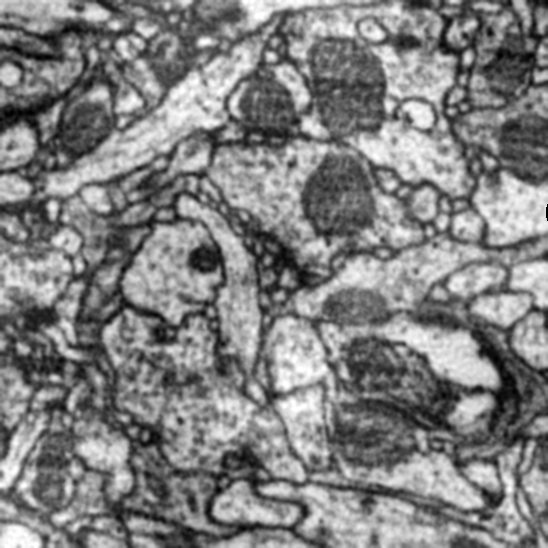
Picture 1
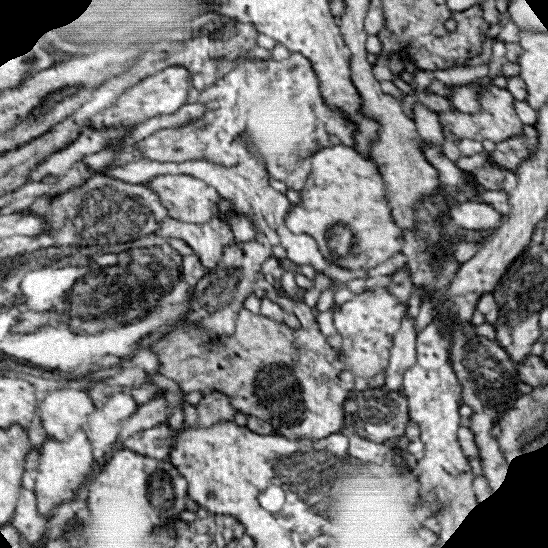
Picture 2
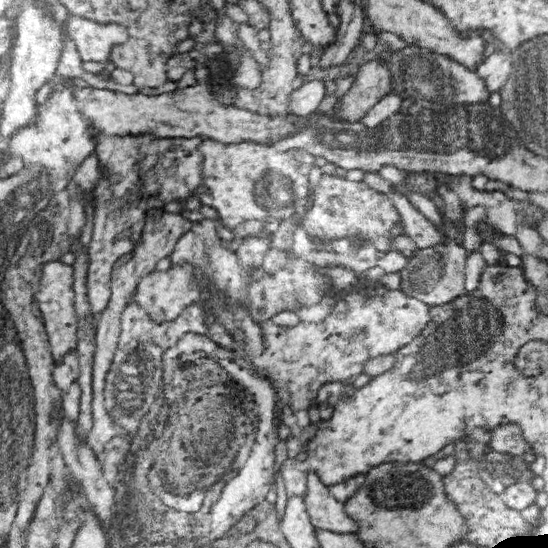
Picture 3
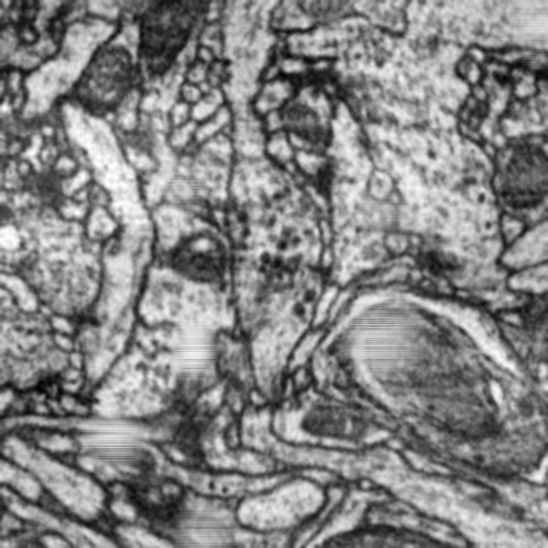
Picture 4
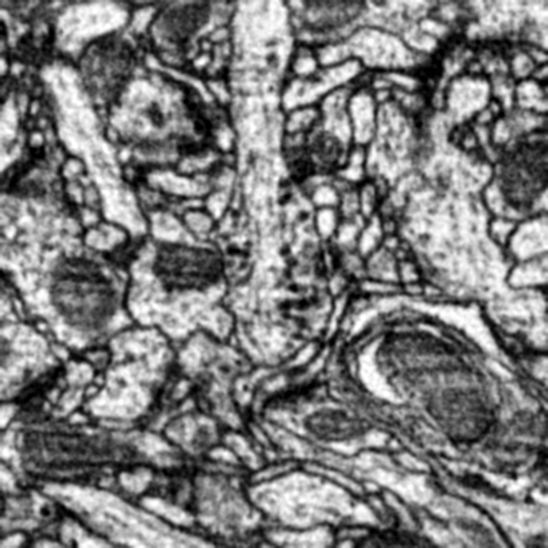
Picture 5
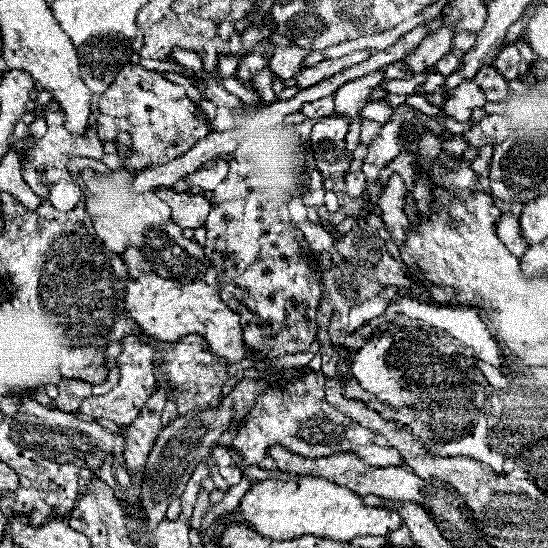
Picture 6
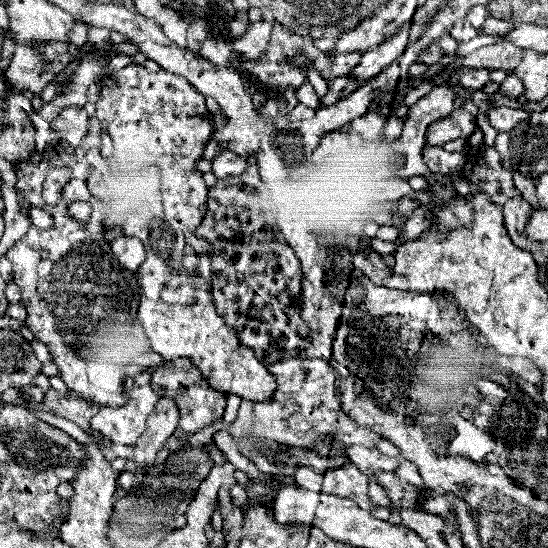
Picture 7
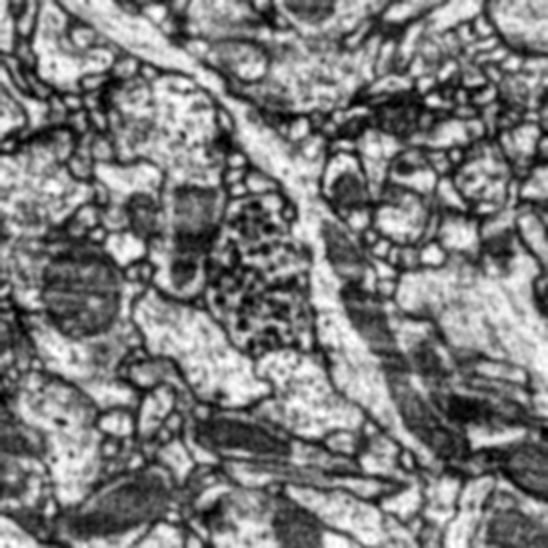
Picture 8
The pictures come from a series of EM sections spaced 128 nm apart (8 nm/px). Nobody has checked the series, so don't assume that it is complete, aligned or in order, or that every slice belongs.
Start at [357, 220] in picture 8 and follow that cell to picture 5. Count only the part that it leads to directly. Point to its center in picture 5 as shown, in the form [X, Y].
[369, 197]

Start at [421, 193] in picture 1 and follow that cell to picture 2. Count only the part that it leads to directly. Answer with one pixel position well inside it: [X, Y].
[214, 406]

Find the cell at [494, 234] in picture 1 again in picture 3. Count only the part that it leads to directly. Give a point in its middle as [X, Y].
[399, 506]

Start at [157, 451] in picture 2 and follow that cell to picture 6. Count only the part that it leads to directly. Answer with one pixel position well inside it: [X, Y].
[508, 232]

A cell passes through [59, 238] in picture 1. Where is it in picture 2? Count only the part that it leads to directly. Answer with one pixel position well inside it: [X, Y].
[450, 151]

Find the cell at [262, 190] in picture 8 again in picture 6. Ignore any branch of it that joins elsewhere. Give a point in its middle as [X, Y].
[207, 179]

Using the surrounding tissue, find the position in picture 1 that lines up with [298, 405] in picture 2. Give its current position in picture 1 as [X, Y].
[333, 179]

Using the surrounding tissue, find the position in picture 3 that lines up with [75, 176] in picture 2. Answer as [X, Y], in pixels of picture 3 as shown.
[83, 395]

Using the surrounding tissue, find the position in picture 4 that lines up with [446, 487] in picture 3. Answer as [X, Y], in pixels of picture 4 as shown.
[519, 140]

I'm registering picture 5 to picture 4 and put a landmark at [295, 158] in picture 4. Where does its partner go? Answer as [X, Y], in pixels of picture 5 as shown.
[298, 168]

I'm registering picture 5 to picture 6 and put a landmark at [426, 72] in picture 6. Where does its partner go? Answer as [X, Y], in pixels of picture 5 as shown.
[435, 69]

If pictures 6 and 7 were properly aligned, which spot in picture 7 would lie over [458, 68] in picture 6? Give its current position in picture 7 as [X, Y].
[453, 63]

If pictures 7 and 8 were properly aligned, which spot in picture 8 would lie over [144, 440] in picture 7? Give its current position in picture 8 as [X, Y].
[135, 432]

